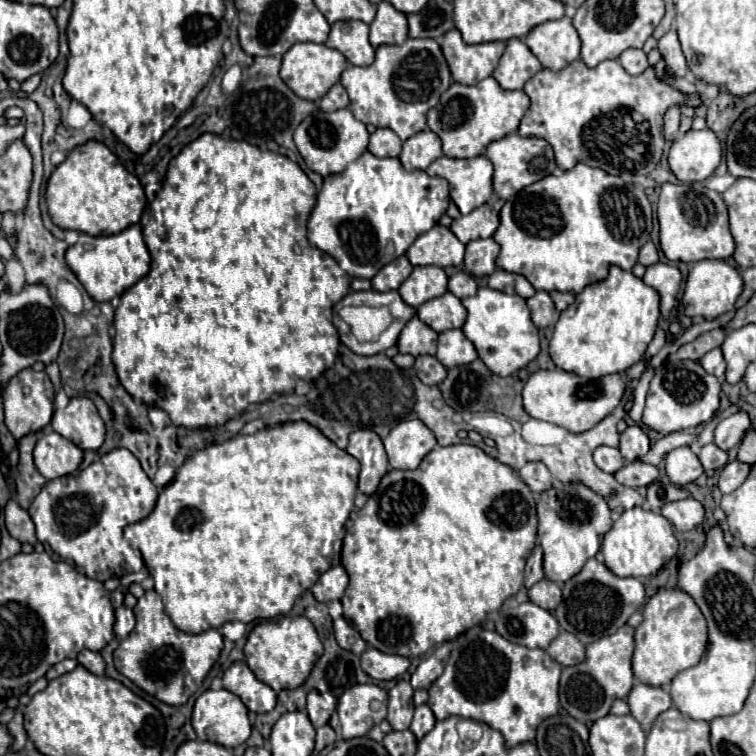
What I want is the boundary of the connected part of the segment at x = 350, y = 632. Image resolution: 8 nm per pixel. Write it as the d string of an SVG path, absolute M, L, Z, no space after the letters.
M343 617L335 621L335 639L339 647L353 651L355 655L361 655L367 649L367 643L361 639L361 635L355 631L353 625L349 625Z

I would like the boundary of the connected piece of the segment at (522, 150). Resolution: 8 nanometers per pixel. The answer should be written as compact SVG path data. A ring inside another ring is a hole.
M511 133L499 141L493 141L487 147L487 159L493 163L495 173L493 173L493 191L499 199L509 199L513 197L517 191L537 183L539 179L551 175L557 171L555 159L553 159L553 151L549 147L547 141L543 139L535 139L535 137L521 137L517 133Z

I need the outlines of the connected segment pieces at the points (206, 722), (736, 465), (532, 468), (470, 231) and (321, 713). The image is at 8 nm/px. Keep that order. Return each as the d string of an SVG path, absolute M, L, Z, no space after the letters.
M207 689L205 693L201 693L195 701L191 723L193 723L193 729L197 731L199 739L207 739L207 741L219 743L219 745L229 747L229 749L245 743L247 737L251 735L251 723L249 723L247 707L241 703L241 699L237 699L237 695L233 695L227 689L219 689L219 691Z
M737 459L733 463L727 463L723 467L723 471L719 473L719 489L721 489L721 493L723 495L733 493L745 481L745 477L749 475L749 469L751 469L749 463L741 463Z
M527 463L517 473L529 485L531 491L539 493L551 487L551 475L543 463Z
M485 203L475 211L471 211L469 215L455 219L451 225L451 231L461 243L469 243L473 239L491 237L497 227L499 227L499 215L495 213L493 207L489 209L489 205Z
M311 691L307 695L307 715L309 715L313 727L327 725L333 711L335 711L335 697L333 695L321 695L319 691Z

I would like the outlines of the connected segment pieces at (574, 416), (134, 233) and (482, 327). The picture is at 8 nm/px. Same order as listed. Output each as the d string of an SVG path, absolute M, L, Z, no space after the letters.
M553 369L533 373L523 387L523 409L541 421L549 421L567 429L569 433L585 433L607 417L621 401L625 383L621 375L605 375L601 379L583 379L573 373Z
M141 225L127 227L125 231L109 237L93 237L81 233L79 241L65 253L65 263L69 263L69 269L77 275L89 297L95 299L97 303L119 297L129 287L133 287L133 283L143 279L149 273L149 261L151 257L141 235Z
M479 287L473 297L465 297L463 305L467 309L467 321L463 325L465 337L475 345L479 359L495 375L509 377L511 373L527 367L541 353L539 329L529 317L529 309L523 297L507 295L489 287Z

